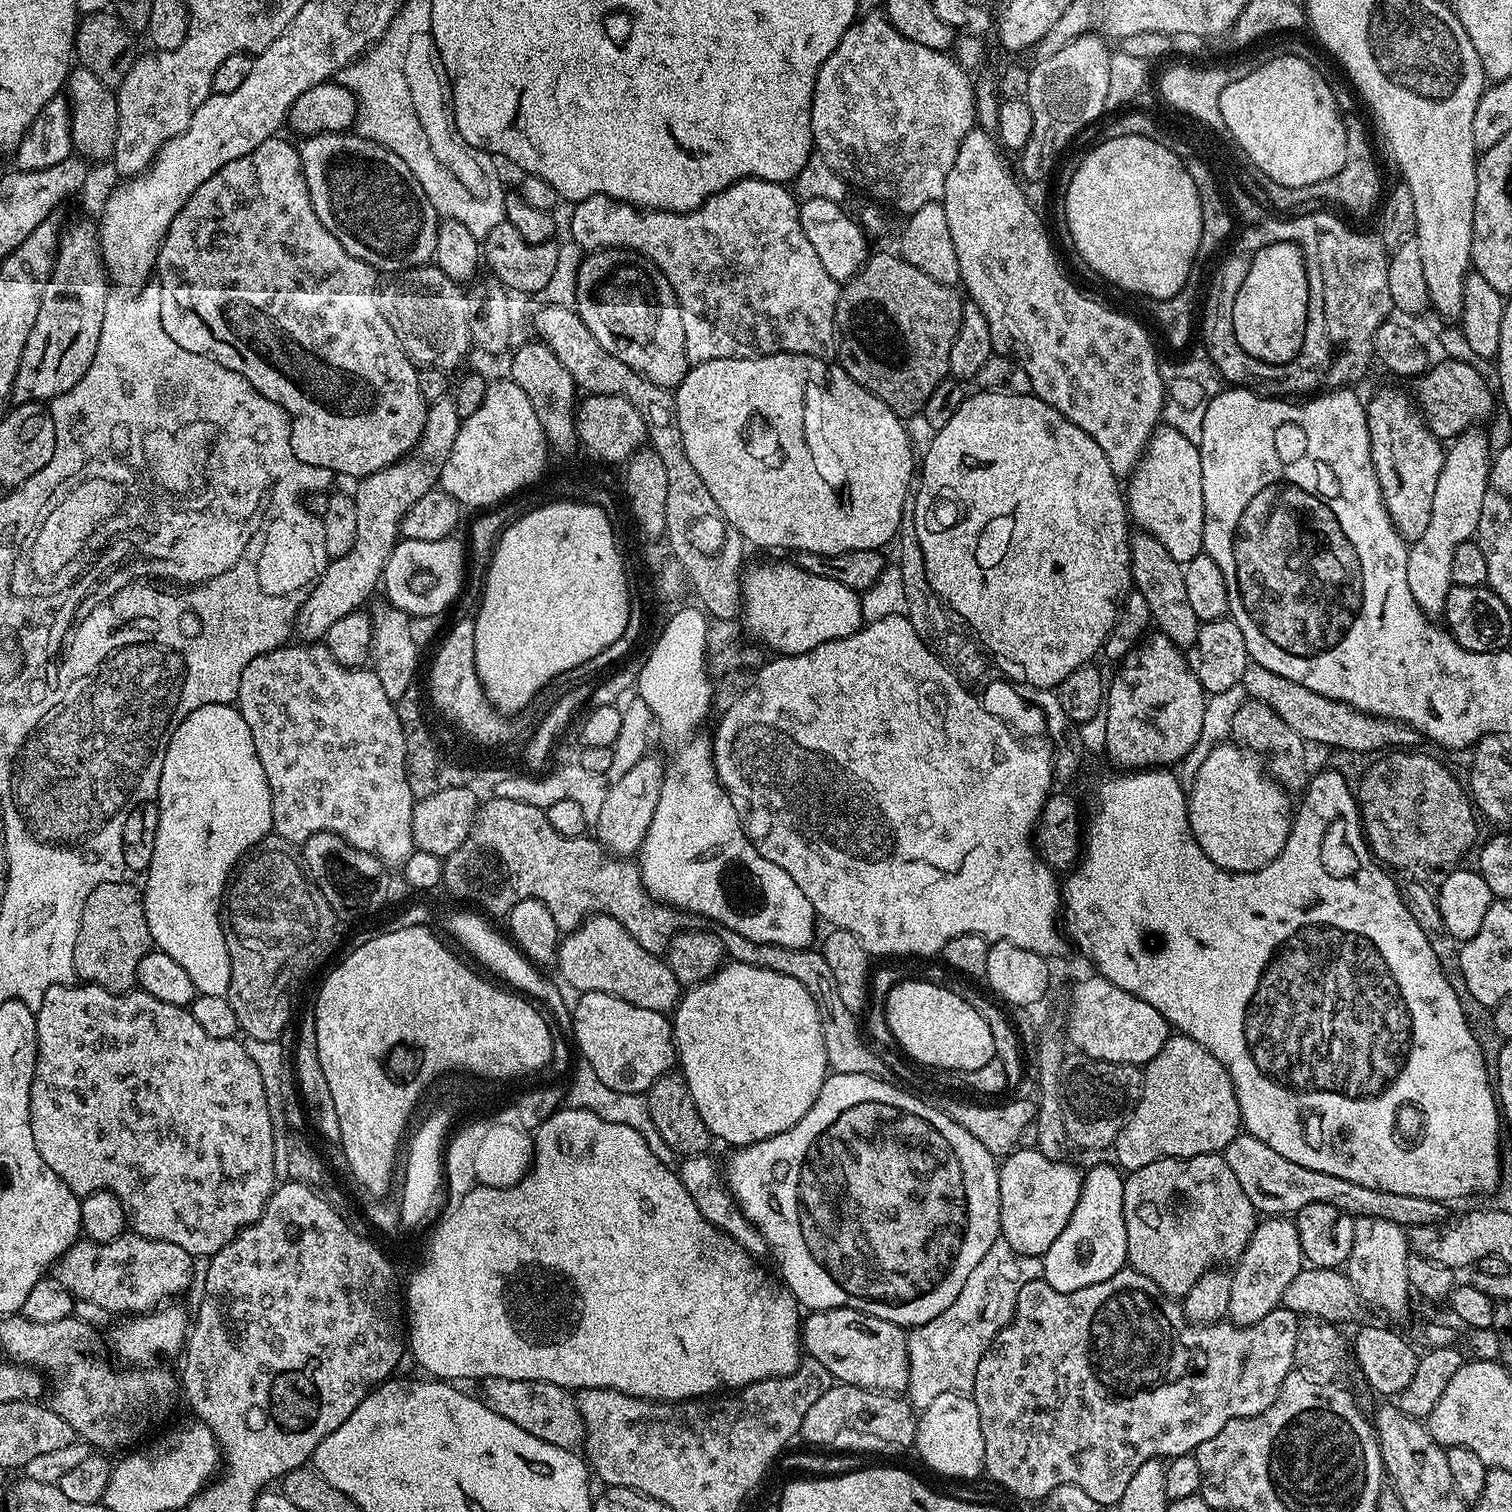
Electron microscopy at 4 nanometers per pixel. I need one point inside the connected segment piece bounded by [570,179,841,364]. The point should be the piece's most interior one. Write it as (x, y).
(747, 281)

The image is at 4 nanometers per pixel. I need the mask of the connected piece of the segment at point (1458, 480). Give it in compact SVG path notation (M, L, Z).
M1480 430L1463 432L1447 445L1442 474L1438 474L1438 486L1434 489L1434 507L1430 509L1430 523L1426 526L1422 538L1411 541L1408 549L1406 582L1410 582L1410 592L1414 594L1414 600L1420 604L1420 609L1432 618L1443 613L1444 599L1453 586L1454 550L1458 550L1458 546L1469 543L1476 536L1478 522L1482 518L1482 502L1486 498L1494 451L1488 444L1487 435L1483 431L1476 431Z

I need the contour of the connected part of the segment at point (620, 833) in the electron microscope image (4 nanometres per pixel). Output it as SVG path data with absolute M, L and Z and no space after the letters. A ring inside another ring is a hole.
M646 754L622 778L609 783L608 793L594 825L595 839L617 858L632 858L640 851L640 846L650 828L650 818L654 818L654 806L658 806L658 794L662 786L665 765Z

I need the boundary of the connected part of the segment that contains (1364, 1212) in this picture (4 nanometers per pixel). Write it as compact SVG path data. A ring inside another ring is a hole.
M1247 1134L1236 1136L1225 1146L1222 1153L1226 1166L1238 1178L1246 1198L1256 1207L1257 1213L1265 1217L1287 1217L1302 1206L1310 1206L1310 1202L1326 1202L1330 1206L1338 1206L1347 1216L1373 1216L1386 1218L1386 1222L1394 1222L1407 1230L1414 1226L1430 1226L1445 1223L1445 1201L1430 1198L1414 1198L1410 1194L1390 1194L1390 1190L1378 1190L1370 1186L1358 1186L1358 1182L1346 1182L1346 1178L1334 1178L1334 1174L1322 1174L1322 1170L1306 1170L1306 1166L1298 1166L1298 1162L1290 1162L1290 1158L1282 1158L1266 1142Z

